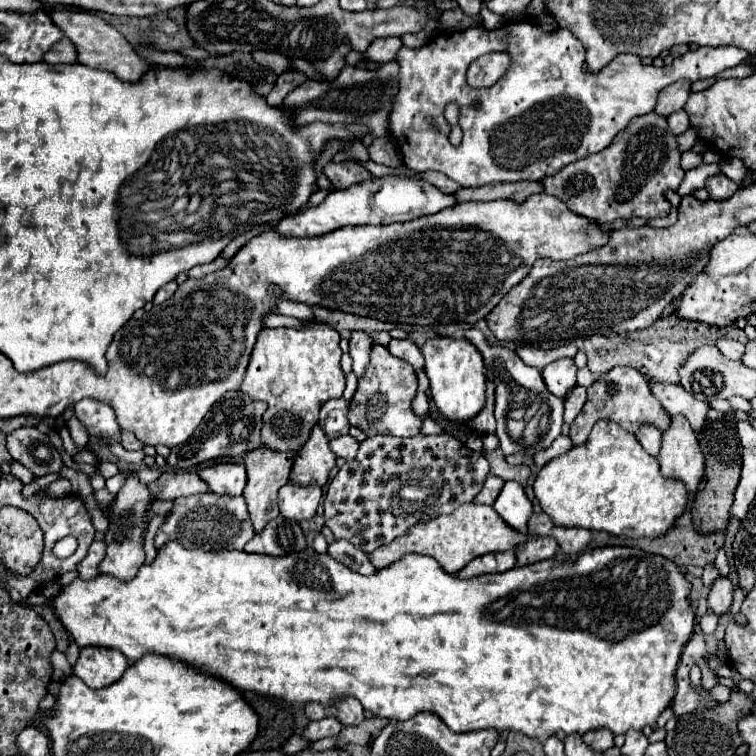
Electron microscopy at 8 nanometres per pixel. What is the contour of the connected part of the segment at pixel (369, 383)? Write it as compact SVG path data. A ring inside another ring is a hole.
M374 345L368 371L358 381L358 391L350 401L350 425L360 427L368 437L378 433L388 433L396 437L414 437L420 433L420 427L426 417L420 417L412 409L412 401L416 397L418 381L410 363L394 357L384 345Z

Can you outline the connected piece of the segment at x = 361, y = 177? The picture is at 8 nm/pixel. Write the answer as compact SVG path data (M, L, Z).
M344 161L344 163L328 163L324 167L326 177L332 181L332 185L336 189L348 189L360 181L370 181L374 179L374 175L370 171L366 171L362 165L352 163L352 161Z

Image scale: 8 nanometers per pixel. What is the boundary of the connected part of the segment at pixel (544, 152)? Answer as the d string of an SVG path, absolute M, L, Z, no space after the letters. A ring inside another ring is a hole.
M532 19L510 21L508 25L484 31L484 29L464 29L454 33L440 33L428 45L420 49L402 47L396 55L400 63L400 91L390 113L390 131L396 139L404 165L414 171L440 171L446 177L454 179L462 187L482 187L488 183L514 183L514 181L538 181L546 175L558 173L564 165L588 157L590 153L598 153L610 145L610 141L626 129L630 119L646 115L656 105L656 95L666 87L676 83L678 79L698 81L714 77L716 73L740 65L748 53L736 47L700 47L682 57L676 57L670 65L644 65L642 57L634 53L620 53L614 57L608 67L598 73L584 71L584 45L564 27L558 27L552 33L546 33ZM492 51L508 51L512 55L512 67L508 73L492 87L472 89L466 83L468 65L480 55ZM448 103L456 103L460 107L458 125L464 131L462 143L452 147L448 141L450 123L444 117L444 109ZM428 121L440 127L440 131L432 131Z

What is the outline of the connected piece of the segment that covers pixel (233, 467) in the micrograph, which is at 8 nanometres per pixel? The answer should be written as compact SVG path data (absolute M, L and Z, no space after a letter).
M222 463L222 465L200 469L198 475L208 483L210 491L216 495L242 495L246 487L244 465Z

